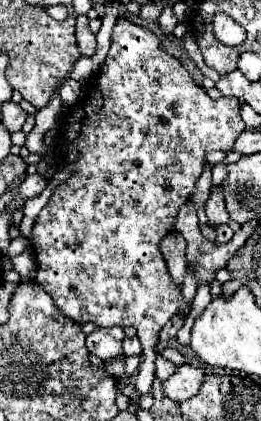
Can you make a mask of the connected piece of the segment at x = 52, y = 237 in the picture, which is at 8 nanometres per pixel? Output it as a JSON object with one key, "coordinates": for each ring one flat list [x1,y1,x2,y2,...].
{"coordinates":[[119,18,117,24,113,26,113,36,111,36,111,48,109,48,109,54,103,62,103,66,99,68,99,74,95,80,91,80,91,84,87,86,87,94,81,102,77,102,75,106,71,106,69,114,65,116,65,122,63,122,63,128,61,128,61,134,59,134,59,140,61,140,61,146,73,146,79,150,79,156,75,162,71,162,67,156,59,156,61,162,59,166,67,166,67,164,73,164,73,174,59,186,55,186,53,194,51,194,51,200,47,202,47,206,41,210,41,214,37,216,35,224,33,224,33,232,31,232,31,242,33,242,33,252,35,252,35,260,37,260,37,274,35,274,35,282,51,294,55,306,69,318,73,318,75,322,79,324,95,324,99,328,111,328,111,326,121,326,121,328,127,328,127,326,135,326,137,328,137,336,143,344,143,354,145,354,145,360,143,364,139,366,139,372,135,374,135,390,139,392,139,398,143,398,145,394,151,392,151,382,153,382,153,376,155,376,155,330,161,330,173,316,179,316,179,312,187,310,187,302,181,294,181,286,173,282,173,278,169,276,169,270,165,266,165,260,163,260,163,254,159,250,159,242,175,232,173,224,175,224,175,218,177,218,177,212,179,208,193,196,193,188,203,172,203,164,205,164,205,154,213,152,213,150,223,150,223,152,229,152,231,146,235,144,237,136,245,130,245,124,241,120,241,114,239,114,239,100,237,98,211,98,199,84,195,84,195,80,189,76,189,72,185,70,185,66,173,58,163,46,161,46,161,40,157,38,155,32,131,22,129,18]]}

